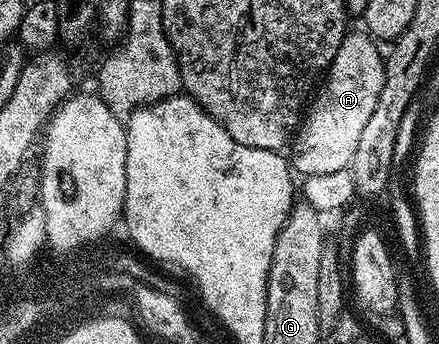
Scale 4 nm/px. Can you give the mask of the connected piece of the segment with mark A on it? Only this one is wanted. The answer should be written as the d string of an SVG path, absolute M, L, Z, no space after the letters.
M347 33L342 38L340 49L325 72L322 92L320 87L313 96L292 140L288 162L299 176L334 173L337 170L345 172L352 161L352 153L356 153L364 124L372 118L376 101L380 101L386 72L384 55L378 52L379 44L369 34L361 34Z

